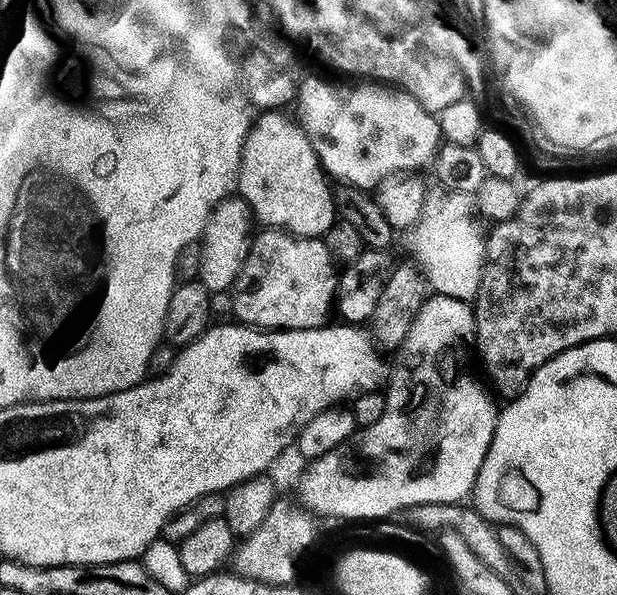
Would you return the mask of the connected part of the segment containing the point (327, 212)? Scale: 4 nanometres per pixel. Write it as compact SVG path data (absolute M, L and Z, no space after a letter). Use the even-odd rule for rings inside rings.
M264 128L258 132L245 138L238 177L239 195L251 206L253 217L269 229L291 232L293 236L327 237L337 223L338 204L314 146L304 135L292 133L288 128Z

